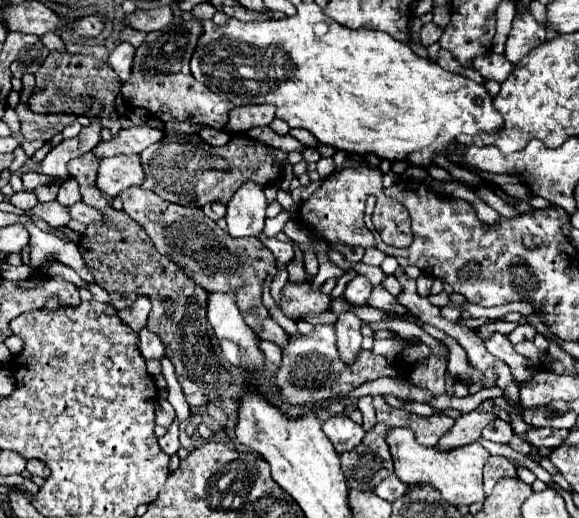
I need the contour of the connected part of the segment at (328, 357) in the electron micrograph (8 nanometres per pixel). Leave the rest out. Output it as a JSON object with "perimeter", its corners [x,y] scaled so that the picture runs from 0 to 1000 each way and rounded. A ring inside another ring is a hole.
{"perimeter":[[[546,627],[542,643],[528,651],[504,651],[501,647],[501,670],[487,674],[487,708],[477,724],[477,739],[487,751],[491,766],[501,778],[546,778],[566,766],[594,766],[618,743],[674,724],[684,728],[684,716],[677,712],[677,701],[670,701],[663,689],[646,685],[642,678],[625,678],[618,689],[618,705],[611,708],[591,708],[591,697],[584,693],[580,678],[580,654],[577,654],[577,627]]]}

